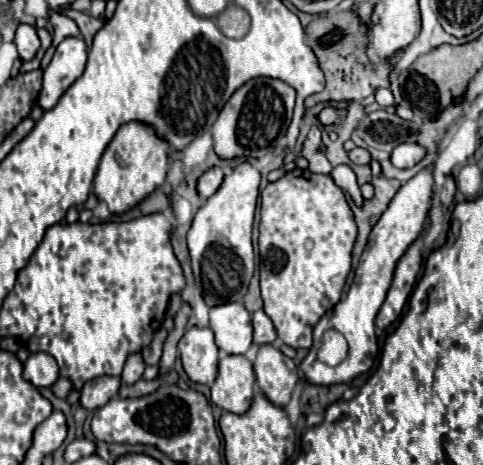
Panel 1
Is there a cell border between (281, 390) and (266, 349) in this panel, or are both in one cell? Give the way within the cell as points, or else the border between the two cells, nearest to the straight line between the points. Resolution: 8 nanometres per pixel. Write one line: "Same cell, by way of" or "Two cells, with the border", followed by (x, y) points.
Same cell, by way of (281, 383)

